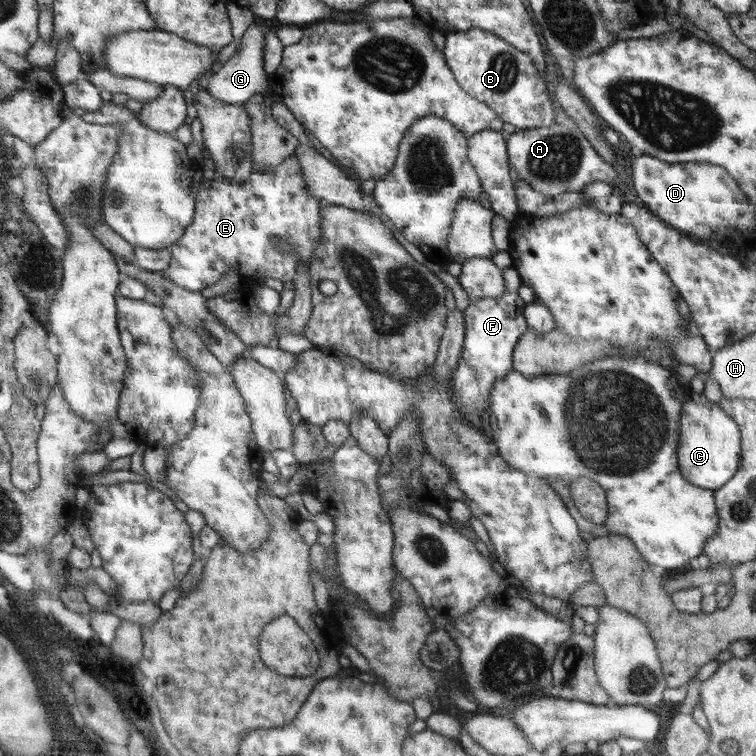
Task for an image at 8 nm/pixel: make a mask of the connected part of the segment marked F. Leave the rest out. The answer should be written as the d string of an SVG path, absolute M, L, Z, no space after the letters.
M514 267L504 270L507 290L501 298L481 298L470 302L464 310L465 339L461 357L450 379L455 405L463 412L469 425L481 428L482 414L490 404L493 384L513 371L513 352L516 342L528 330L524 310L527 303L521 299L520 286L524 282Z

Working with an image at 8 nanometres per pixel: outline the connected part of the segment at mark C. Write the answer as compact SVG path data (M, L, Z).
M691 391L690 400L682 404L677 445L677 463L684 480L700 488L716 492L741 466L740 425L719 403L708 401L702 393Z

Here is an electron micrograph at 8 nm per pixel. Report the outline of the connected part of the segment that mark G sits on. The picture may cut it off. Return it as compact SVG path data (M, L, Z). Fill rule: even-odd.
M257 23L251 24L240 38L237 51L226 61L226 64L222 64L222 68L218 68L216 74L209 78L210 84L206 87L206 91L214 99L230 105L244 105L256 94L269 94L268 74L262 64L263 50L264 31L258 27Z

